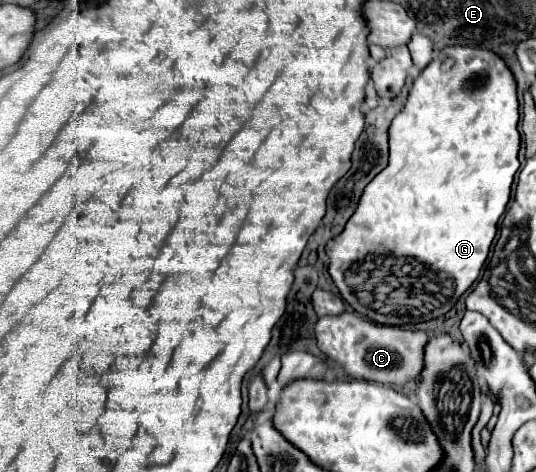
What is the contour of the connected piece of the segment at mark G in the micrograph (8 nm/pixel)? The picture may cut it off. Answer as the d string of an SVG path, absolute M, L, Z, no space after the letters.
M448 46L444 48L416 78L406 106L394 116L390 128L388 128L388 142L390 142L390 158L388 166L374 176L374 180L364 188L360 202L356 206L356 212L350 216L346 222L344 230L334 236L326 244L326 254L330 256L330 276L334 284L338 286L342 298L364 318L376 322L376 324L386 324L386 326L406 326L406 324L416 324L416 322L426 322L432 318L438 318L446 314L456 300L472 286L472 282L478 278L482 264L488 258L490 244L496 236L496 224L500 216L506 210L506 204L510 200L510 186L514 180L514 174L520 166L518 162L518 148L520 148L520 134L516 130L518 126L518 96L516 96L516 80L508 66L500 60L500 56L494 56L490 50L482 48L468 48L468 46Z

